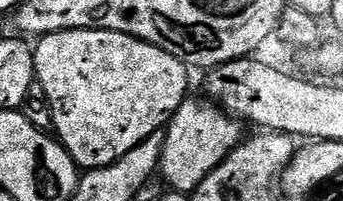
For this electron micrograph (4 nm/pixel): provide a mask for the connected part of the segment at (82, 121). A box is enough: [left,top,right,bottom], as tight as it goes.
[33,31,187,169]

